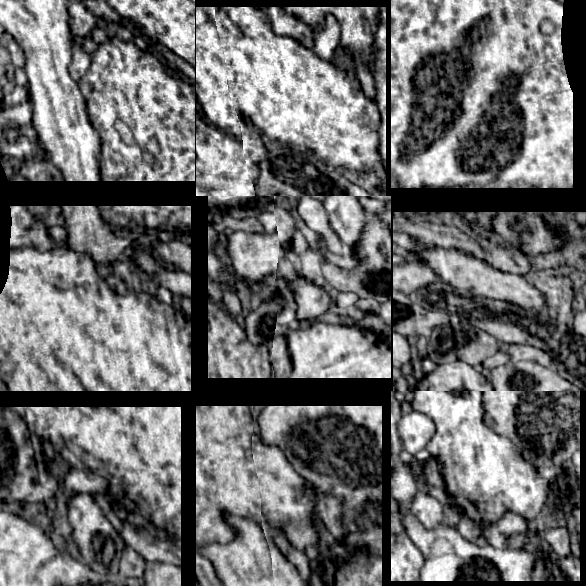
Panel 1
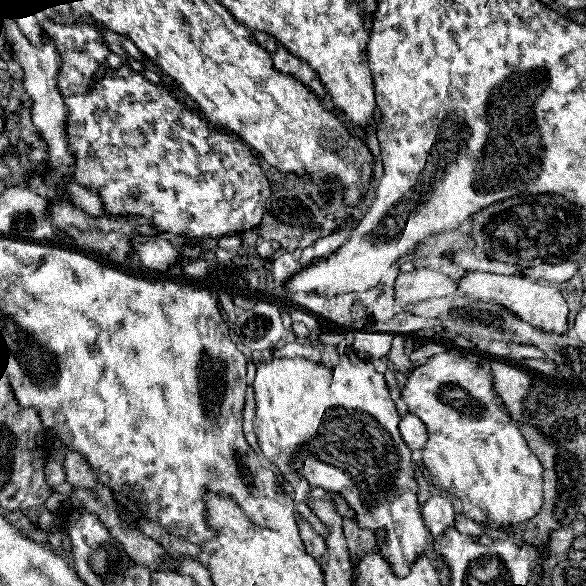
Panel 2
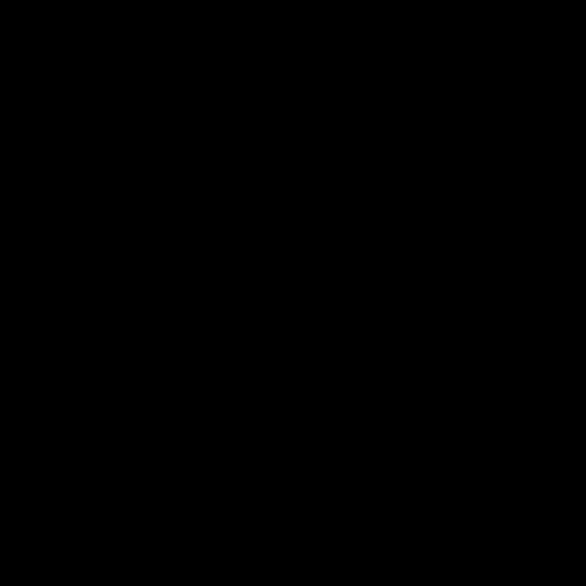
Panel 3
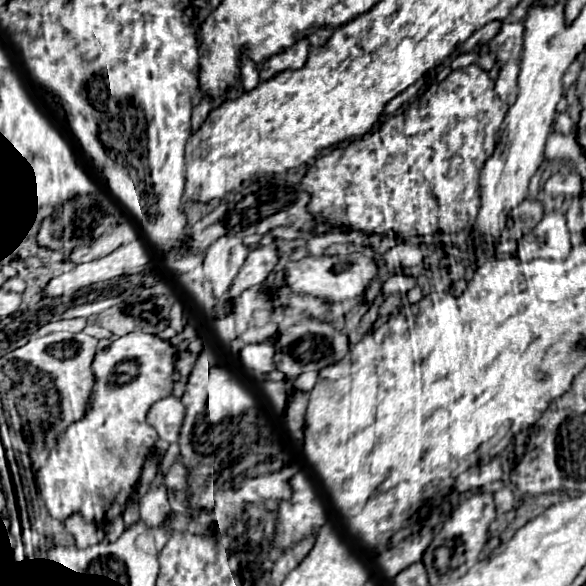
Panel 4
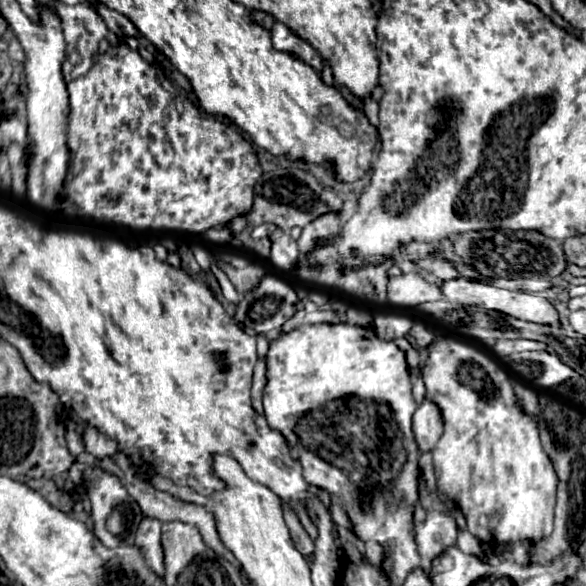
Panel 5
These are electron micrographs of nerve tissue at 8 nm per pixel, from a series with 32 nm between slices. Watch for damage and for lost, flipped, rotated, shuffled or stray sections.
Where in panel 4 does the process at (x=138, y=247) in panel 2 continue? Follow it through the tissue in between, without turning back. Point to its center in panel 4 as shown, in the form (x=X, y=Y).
(x=405, y=255)

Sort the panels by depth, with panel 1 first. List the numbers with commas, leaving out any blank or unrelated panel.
1, 4, 5, 2

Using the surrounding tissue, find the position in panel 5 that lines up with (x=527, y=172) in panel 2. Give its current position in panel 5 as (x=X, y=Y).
(x=506, y=208)

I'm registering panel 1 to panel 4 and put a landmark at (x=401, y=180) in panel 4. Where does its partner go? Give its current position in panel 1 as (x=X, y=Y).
(x=178, y=147)

